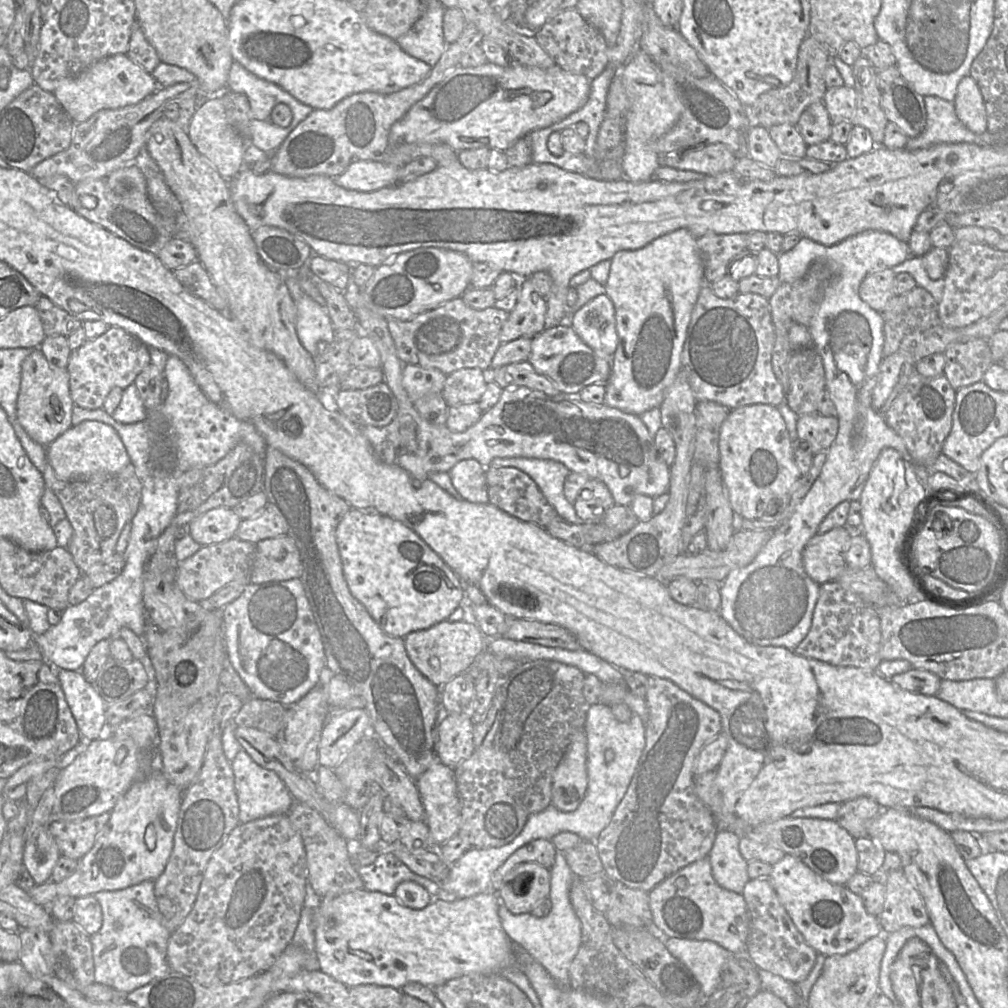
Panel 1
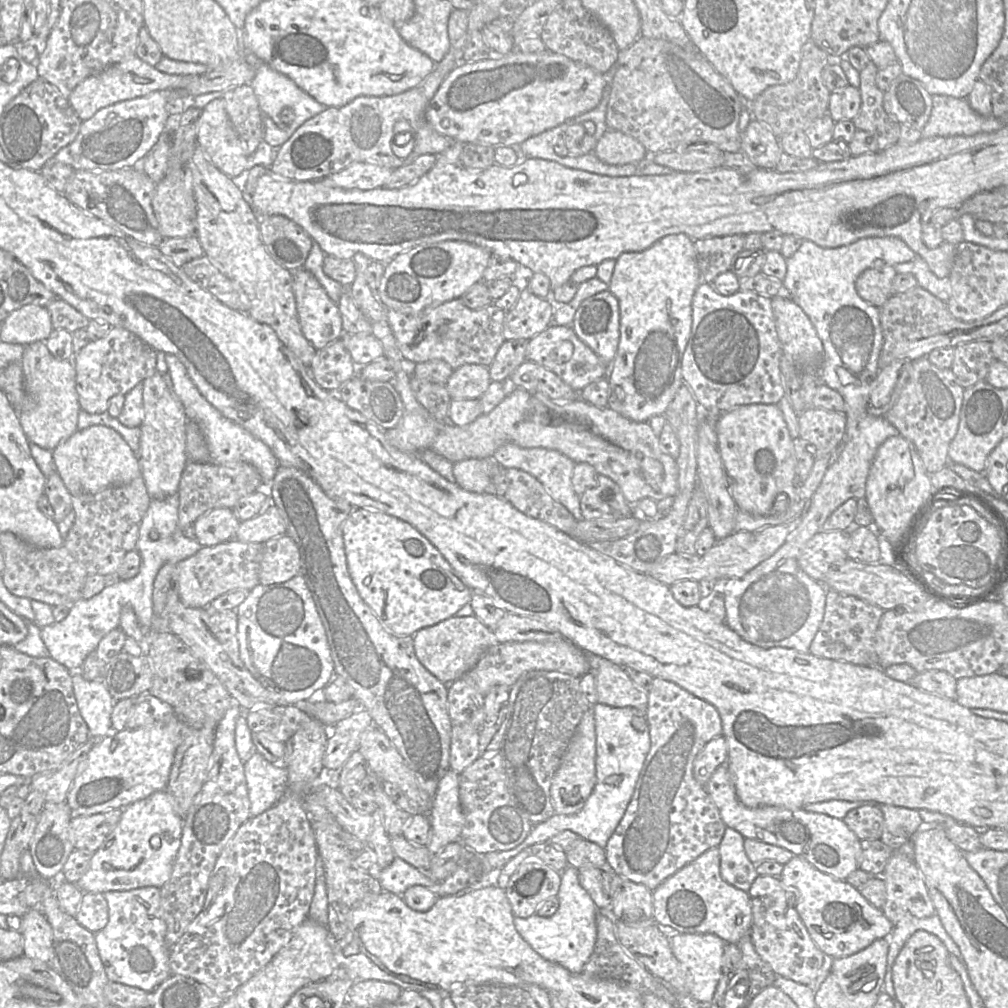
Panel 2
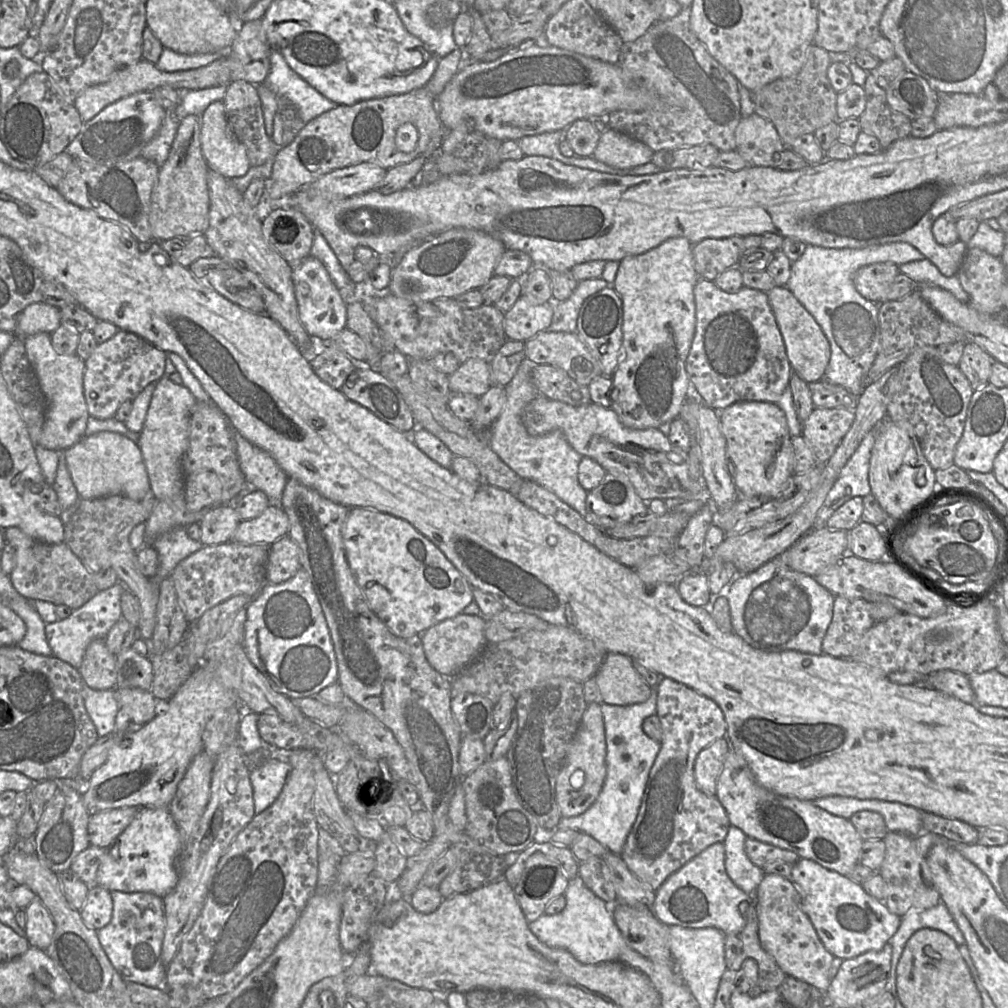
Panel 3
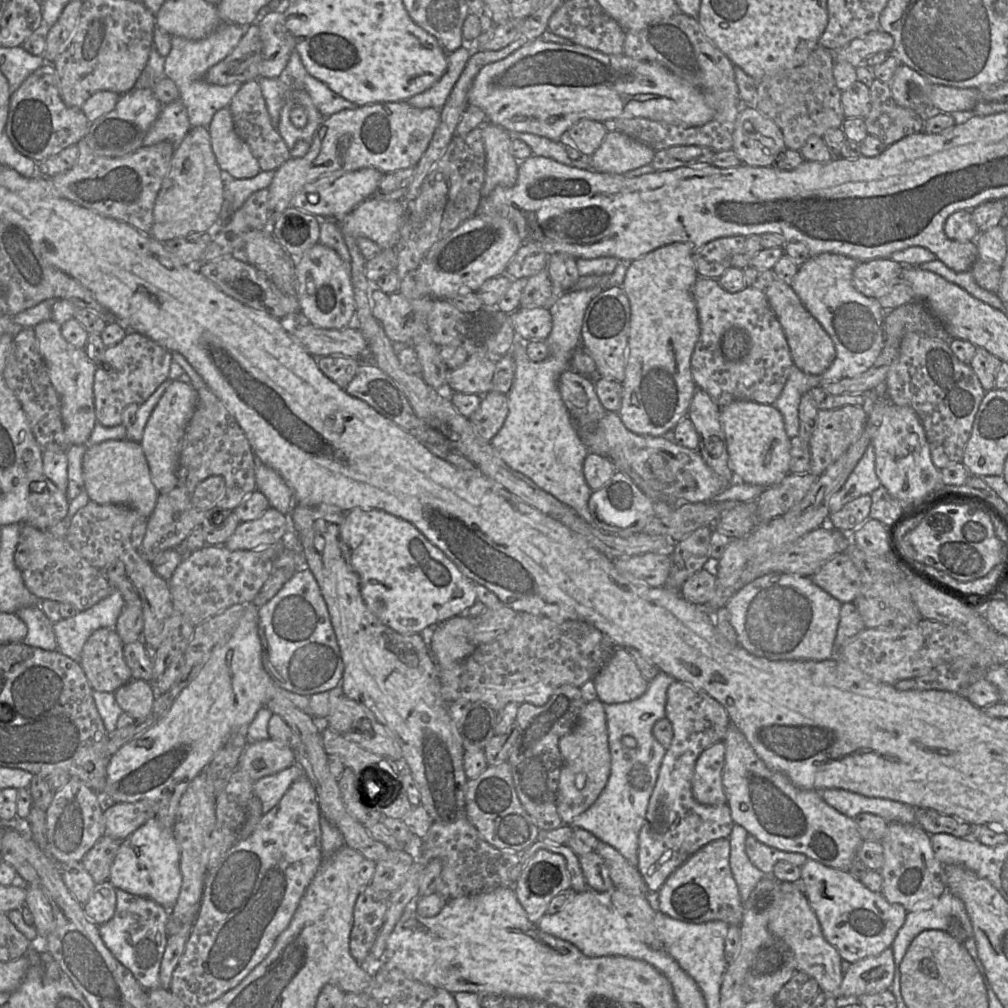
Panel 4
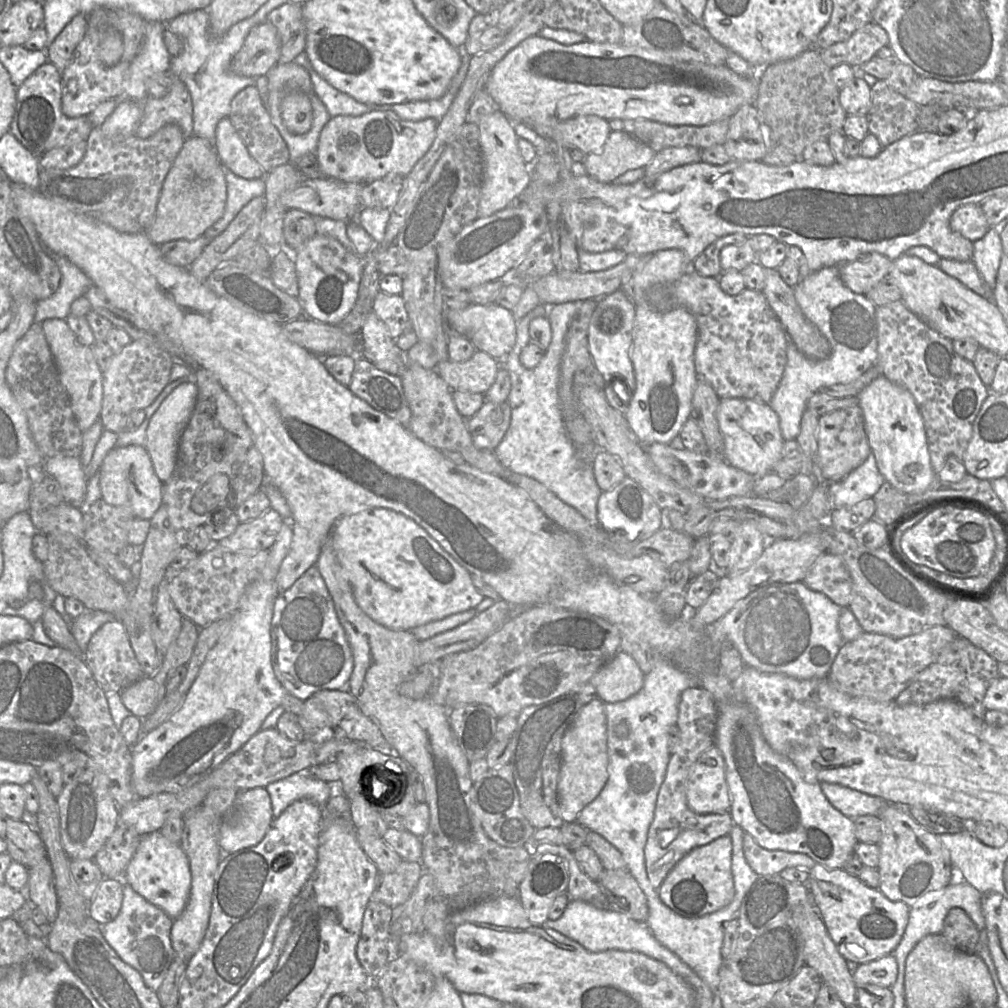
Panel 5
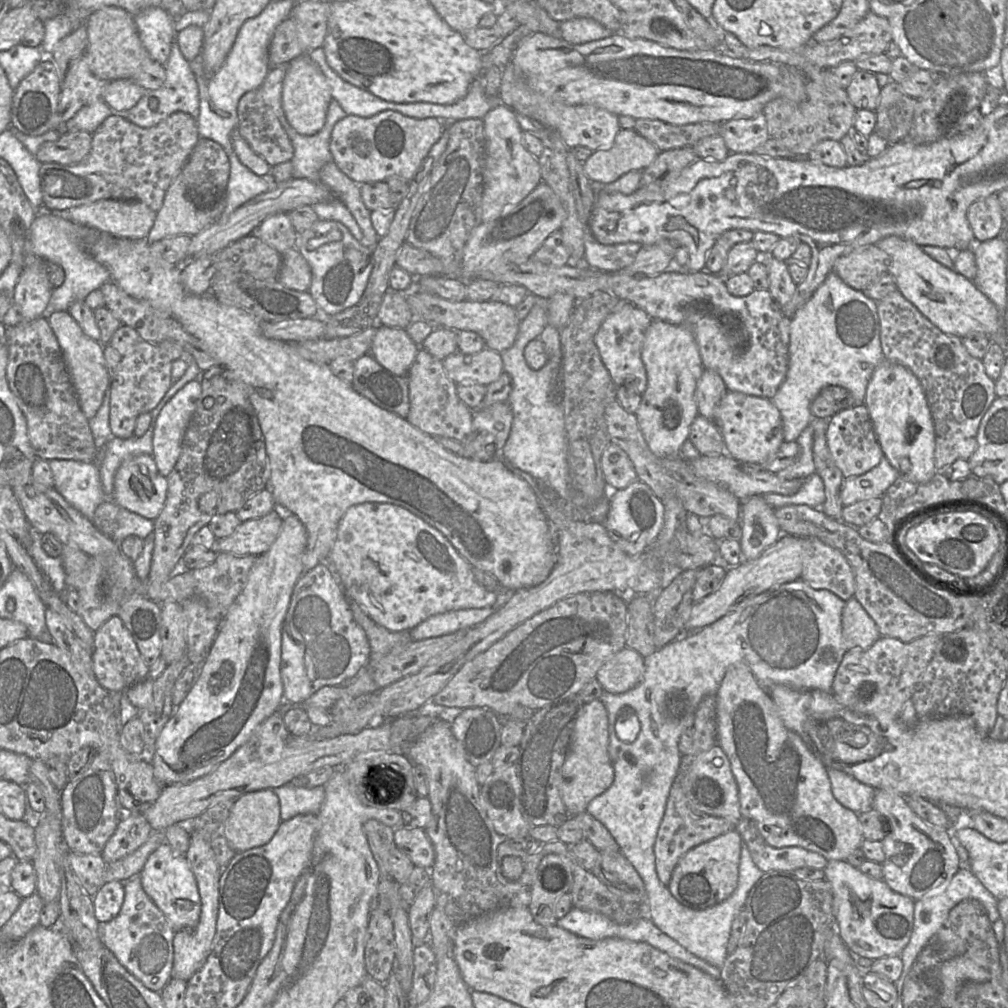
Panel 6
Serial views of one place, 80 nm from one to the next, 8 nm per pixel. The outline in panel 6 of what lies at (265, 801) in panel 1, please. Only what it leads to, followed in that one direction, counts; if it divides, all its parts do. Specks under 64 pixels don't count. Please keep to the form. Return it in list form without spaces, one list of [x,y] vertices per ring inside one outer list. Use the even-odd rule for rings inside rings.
[[[288,783],[272,790],[279,798],[282,821],[299,814],[317,815],[325,799],[324,786],[304,787]]]

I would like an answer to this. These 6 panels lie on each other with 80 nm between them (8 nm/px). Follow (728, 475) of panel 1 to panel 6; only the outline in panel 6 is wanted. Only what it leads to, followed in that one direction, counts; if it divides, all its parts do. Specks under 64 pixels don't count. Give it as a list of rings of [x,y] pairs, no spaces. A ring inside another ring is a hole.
[[[726,390],[715,409],[714,420],[722,433],[726,454],[744,464],[771,459],[784,441],[780,412],[769,398]]]

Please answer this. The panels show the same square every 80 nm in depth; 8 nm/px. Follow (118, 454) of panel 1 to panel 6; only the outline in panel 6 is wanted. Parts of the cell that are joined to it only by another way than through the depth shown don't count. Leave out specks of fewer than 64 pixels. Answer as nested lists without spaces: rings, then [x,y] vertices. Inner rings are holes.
[[[140,454],[126,459],[115,473],[112,500],[120,507],[154,520],[164,507],[167,477],[161,475],[151,455]]]

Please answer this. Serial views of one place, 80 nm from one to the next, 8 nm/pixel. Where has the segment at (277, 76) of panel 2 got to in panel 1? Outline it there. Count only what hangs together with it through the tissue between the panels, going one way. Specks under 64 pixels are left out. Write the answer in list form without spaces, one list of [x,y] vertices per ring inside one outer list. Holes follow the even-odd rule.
[[[237,62],[230,68],[227,90],[247,96],[251,120],[270,121],[273,108],[277,104],[286,104],[293,114],[289,126],[297,126],[314,110],[277,84],[255,76]]]

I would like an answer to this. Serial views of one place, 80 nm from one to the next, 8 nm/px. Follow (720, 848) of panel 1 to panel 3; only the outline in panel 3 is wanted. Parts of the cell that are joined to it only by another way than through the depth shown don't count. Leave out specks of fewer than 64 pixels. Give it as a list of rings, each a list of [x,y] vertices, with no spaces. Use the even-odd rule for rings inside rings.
[[[730,825],[723,841],[725,848],[725,869],[733,883],[753,898],[755,891],[765,876],[762,869],[753,864],[745,852],[747,836],[736,826]]]

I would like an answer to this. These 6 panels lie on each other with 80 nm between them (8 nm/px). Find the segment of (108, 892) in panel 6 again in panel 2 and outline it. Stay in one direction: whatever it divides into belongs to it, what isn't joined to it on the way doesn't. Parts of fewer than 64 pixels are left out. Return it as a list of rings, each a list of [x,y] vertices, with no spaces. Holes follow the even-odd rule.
[[[84,893],[75,919],[87,930],[97,933],[108,923],[108,904],[102,893]]]

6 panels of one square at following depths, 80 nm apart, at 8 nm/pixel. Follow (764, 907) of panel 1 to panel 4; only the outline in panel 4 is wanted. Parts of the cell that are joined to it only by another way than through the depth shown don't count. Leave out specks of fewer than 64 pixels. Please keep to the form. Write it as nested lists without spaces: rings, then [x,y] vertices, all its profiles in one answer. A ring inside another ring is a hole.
[[[780,881],[778,899],[770,912],[768,929],[782,939],[792,950],[796,962],[796,971],[801,971],[813,977],[819,984],[820,990],[841,997],[840,986],[844,972],[842,958],[837,949],[823,936],[820,923],[807,897],[802,893],[802,882]]]

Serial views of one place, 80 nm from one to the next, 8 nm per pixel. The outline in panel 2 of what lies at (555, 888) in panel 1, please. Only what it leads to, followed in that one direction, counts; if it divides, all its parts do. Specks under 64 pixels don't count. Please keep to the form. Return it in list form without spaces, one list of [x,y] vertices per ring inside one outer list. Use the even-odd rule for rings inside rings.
[[[570,865],[561,872],[561,884],[556,897],[559,900],[559,907],[555,914],[550,917],[536,914],[528,918],[515,917],[515,928],[544,959],[560,964],[572,973],[582,973],[595,947],[596,916],[599,909],[588,892],[580,885],[578,869]]]

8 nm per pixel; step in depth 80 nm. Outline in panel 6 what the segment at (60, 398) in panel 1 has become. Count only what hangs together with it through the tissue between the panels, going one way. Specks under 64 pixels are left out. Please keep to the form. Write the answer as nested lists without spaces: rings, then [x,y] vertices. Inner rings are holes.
[[[68,310],[54,312],[47,320],[61,348],[80,408],[86,418],[91,420],[102,405],[111,381],[104,359],[104,344],[85,335]]]

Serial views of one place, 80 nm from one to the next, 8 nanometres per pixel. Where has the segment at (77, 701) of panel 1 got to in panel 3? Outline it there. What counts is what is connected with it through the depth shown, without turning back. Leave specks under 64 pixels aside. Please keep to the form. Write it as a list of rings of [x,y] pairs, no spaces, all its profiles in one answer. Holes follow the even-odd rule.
[[[85,682],[82,695],[86,711],[99,737],[115,731],[115,719],[120,708],[114,690],[96,690]]]

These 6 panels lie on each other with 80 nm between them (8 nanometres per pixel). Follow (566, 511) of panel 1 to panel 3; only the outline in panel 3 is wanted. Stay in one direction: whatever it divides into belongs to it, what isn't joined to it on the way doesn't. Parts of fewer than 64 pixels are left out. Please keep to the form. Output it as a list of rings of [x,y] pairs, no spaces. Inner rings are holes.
[[[526,357],[511,382],[505,387],[506,402],[498,419],[489,428],[488,443],[491,449],[524,480],[532,480],[586,518],[587,491],[579,484],[578,468],[583,456],[567,441],[562,432],[555,430],[540,436],[530,435],[522,421],[525,407],[539,396],[532,382],[534,364]]]

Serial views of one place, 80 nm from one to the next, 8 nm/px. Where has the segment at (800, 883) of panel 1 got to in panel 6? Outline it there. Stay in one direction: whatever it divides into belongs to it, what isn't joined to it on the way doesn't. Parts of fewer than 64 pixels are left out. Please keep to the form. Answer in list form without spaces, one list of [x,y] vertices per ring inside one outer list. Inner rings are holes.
[[[847,860],[828,861],[824,873],[824,879],[831,884],[833,890],[833,911],[838,934],[855,959],[864,957],[876,960],[885,956],[900,955],[912,934],[915,901],[894,892],[883,879],[877,880],[862,873]]]

